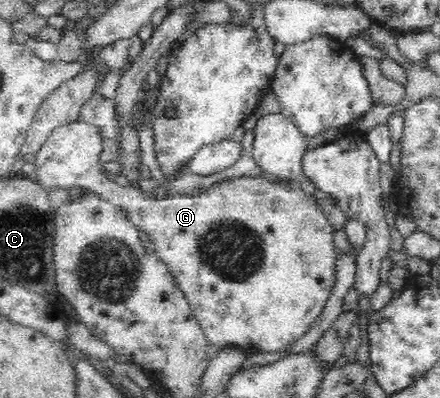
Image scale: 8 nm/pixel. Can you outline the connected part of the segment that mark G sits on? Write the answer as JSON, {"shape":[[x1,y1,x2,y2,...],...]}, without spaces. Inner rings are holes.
{"shape":[[72,123,54,129,44,146,35,154,36,165,35,173,32,175,34,181,42,189,72,189,72,187,81,187,110,203,116,204,122,208,130,220,140,231,145,231,154,247,155,255,164,263,176,280,177,286,189,301,193,316,196,318,206,339,212,346,219,349,228,346,238,348,252,349,254,353,276,353,290,348,296,340,299,340,313,325,314,321,327,307,327,301,330,300,334,285,337,280,336,263,340,259,340,249,334,245,334,229,323,210,318,206,318,199,315,195,310,195,302,191,301,187,294,181,276,181,272,183,268,176,260,175,258,177,239,177,240,179,226,179,222,183,212,185,196,196,175,196,166,199,148,198,143,194,139,187,129,187,122,182,117,182,103,172,103,165,100,163,100,156,103,151,103,142,100,131,94,125,86,123]]}

